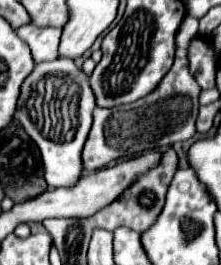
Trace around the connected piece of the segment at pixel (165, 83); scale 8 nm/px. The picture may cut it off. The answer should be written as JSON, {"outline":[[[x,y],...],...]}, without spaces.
{"outline":[[[186,16],[176,35],[174,66],[148,96],[132,104],[94,110],[94,124],[82,150],[82,164],[86,172],[100,170],[118,158],[134,156],[144,150],[168,148],[174,142],[188,140],[196,134],[196,118],[198,118],[198,108],[200,108],[198,96],[202,88],[198,88],[198,82],[194,80],[194,76],[190,76],[188,46],[190,46],[190,40],[198,33],[199,21]]]}

